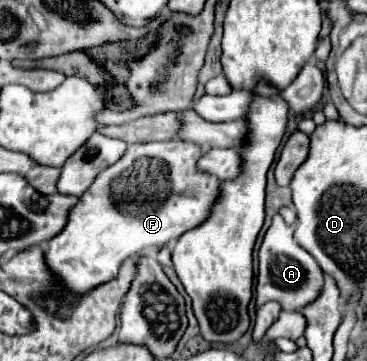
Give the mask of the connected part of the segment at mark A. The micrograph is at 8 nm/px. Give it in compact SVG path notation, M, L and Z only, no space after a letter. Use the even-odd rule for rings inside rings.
M280 214L274 216L272 226L268 228L262 248L260 248L260 272L256 284L256 306L262 306L270 300L278 302L282 310L300 310L302 306L314 302L320 296L324 286L324 272L316 260L296 244L294 226L288 226Z

